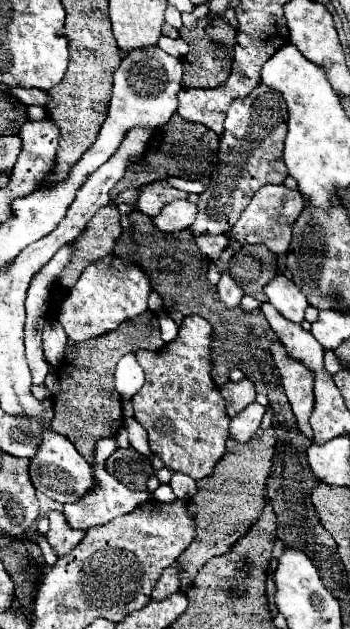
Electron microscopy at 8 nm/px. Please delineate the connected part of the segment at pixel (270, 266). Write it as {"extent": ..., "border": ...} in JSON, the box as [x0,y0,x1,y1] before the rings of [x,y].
{"extent":[230,246,278,302],"border":[[[244,246],[232,256],[230,274],[246,294],[266,302],[264,286],[278,274],[276,254],[266,246]]]}

